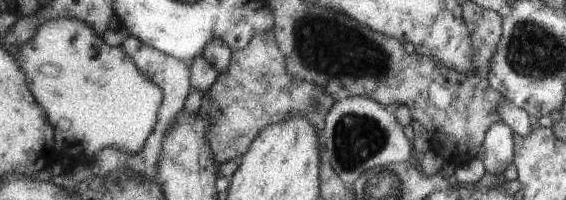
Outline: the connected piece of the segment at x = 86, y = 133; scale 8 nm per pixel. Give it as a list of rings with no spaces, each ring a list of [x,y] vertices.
[[[52,18],[38,26],[34,38],[17,46],[16,60],[26,74],[30,90],[56,128],[56,152],[82,156],[91,162],[104,146],[116,146],[116,150],[124,154],[138,154],[144,148],[163,100],[162,90],[136,68],[120,47],[108,46],[92,24],[78,18]]]

